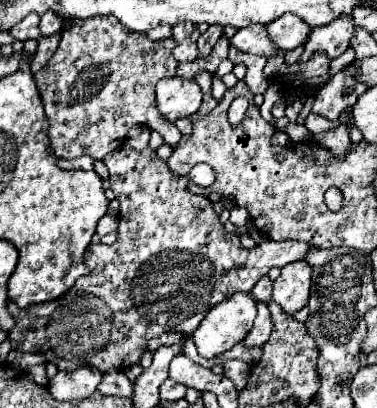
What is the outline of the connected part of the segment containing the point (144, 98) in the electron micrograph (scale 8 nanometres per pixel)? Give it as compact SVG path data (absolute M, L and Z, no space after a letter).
M92 16L92 20L72 20L64 26L62 42L54 52L54 64L48 64L34 74L46 118L50 122L48 138L52 140L54 154L58 158L78 158L90 154L94 160L102 160L108 152L120 148L126 142L126 134L132 126L148 126L164 136L164 142L176 146L180 132L174 124L160 122L160 112L156 104L154 88L164 76L174 76L176 60L172 58L172 48L176 40L166 38L152 42L142 32L132 32L124 28L116 16Z

